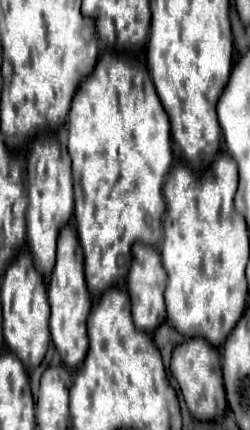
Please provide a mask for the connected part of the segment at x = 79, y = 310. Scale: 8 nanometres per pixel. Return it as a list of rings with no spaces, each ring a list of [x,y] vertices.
[[[64,226],[58,236],[58,256],[56,266],[48,284],[48,300],[50,300],[50,332],[56,350],[62,356],[62,362],[68,368],[76,368],[86,352],[88,352],[88,334],[86,334],[86,318],[92,308],[92,298],[84,282],[84,254],[80,252],[80,242],[72,226]]]

